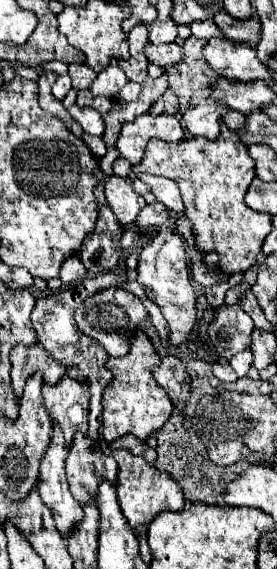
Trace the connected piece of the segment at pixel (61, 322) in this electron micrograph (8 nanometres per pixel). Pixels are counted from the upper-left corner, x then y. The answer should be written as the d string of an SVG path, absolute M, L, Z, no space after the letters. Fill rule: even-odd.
M100 273L100 277L92 277L86 279L82 283L82 287L76 289L66 289L66 291L58 291L52 293L48 297L36 299L36 307L32 311L32 325L34 331L38 335L38 341L44 343L46 351L62 365L66 365L70 377L74 379L84 379L90 385L90 419L88 419L88 435L92 439L98 439L98 429L102 425L102 395L104 395L104 387L110 385L112 381L112 371L106 369L106 349L100 343L94 343L94 339L88 339L86 335L82 335L82 331L78 331L78 327L74 327L74 311L78 307L78 303L82 303L82 299L108 289L108 287L116 287L120 289L126 283L126 275L118 275L118 273Z

